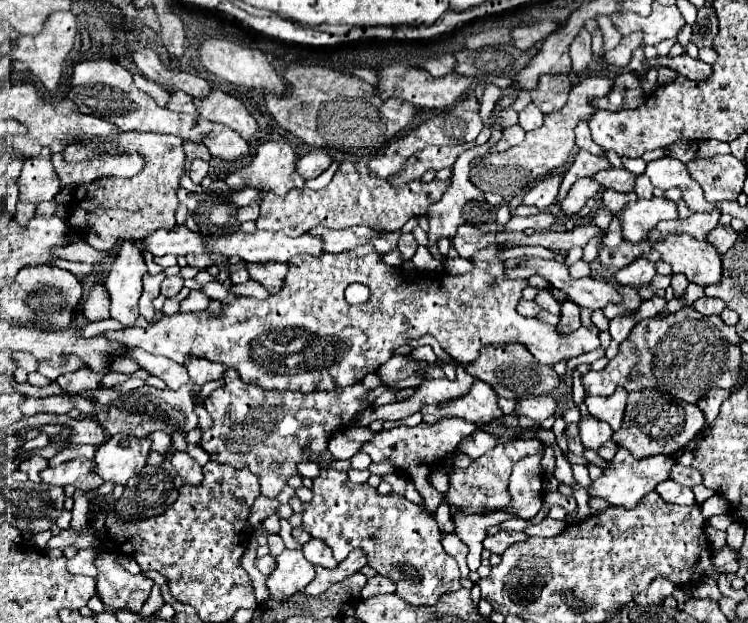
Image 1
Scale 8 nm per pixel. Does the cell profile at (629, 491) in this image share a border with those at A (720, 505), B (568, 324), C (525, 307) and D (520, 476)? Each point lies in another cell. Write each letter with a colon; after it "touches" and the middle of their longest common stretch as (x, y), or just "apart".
A: apart
B: apart
C: apart
D: apart

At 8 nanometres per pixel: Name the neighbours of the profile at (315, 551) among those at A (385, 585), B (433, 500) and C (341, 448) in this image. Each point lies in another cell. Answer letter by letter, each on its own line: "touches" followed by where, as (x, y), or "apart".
A: apart
B: apart
C: apart

